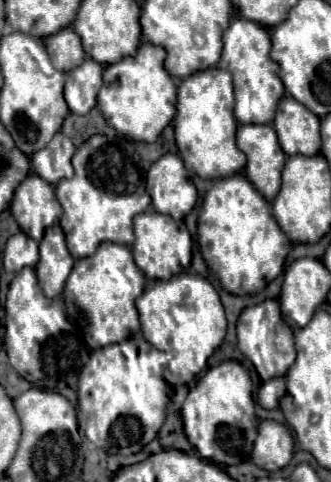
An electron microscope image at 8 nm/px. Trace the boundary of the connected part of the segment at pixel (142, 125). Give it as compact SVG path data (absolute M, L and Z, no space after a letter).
M143 43L135 57L125 57L119 63L109 65L103 71L103 83L97 107L103 113L105 121L119 131L121 135L131 137L133 141L155 143L161 131L173 121L177 105L177 87L169 73L163 67L165 49L151 43Z

